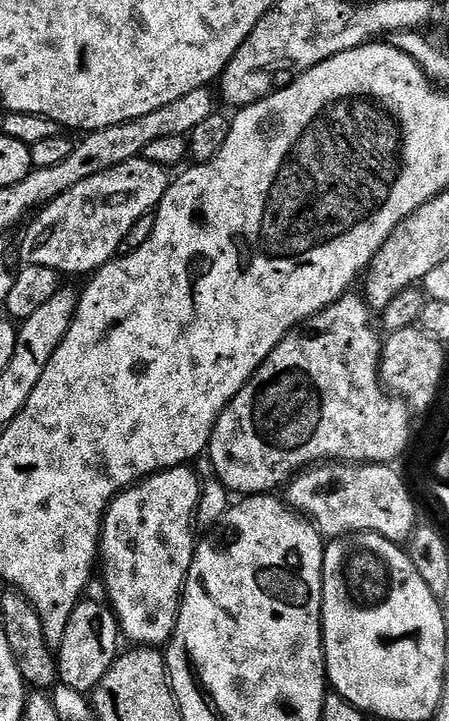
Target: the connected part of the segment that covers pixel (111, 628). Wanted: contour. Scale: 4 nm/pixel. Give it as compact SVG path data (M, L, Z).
M85 599L77 604L68 619L68 628L58 651L58 676L63 683L74 690L88 694L100 683L100 679L108 673L117 659L116 643L121 643L122 633L117 625L116 617L103 603Z

